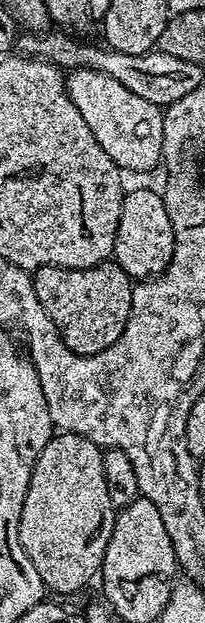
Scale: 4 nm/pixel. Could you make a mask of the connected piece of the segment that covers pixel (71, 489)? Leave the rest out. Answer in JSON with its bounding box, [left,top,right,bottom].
[19,432,115,596]

